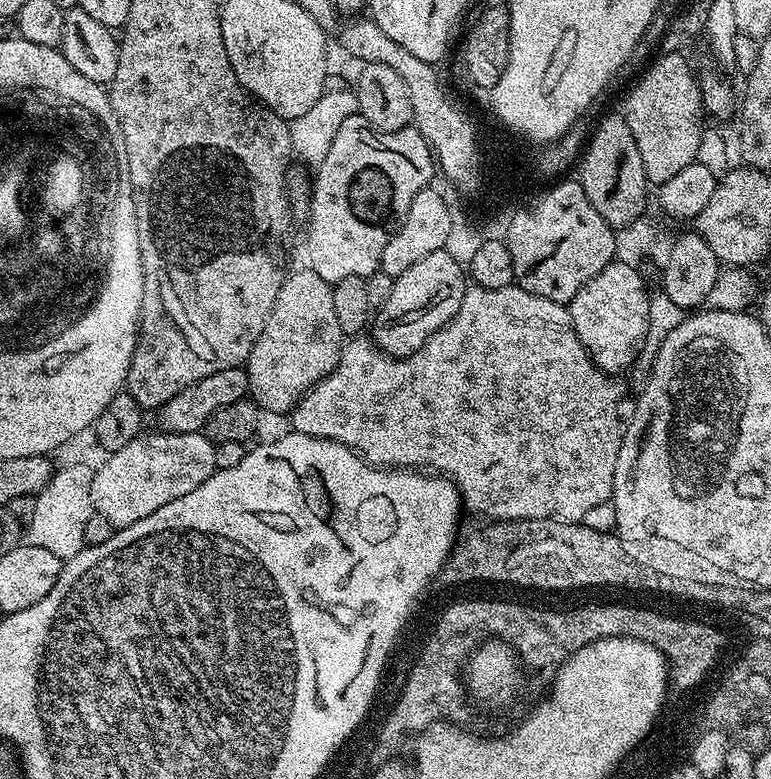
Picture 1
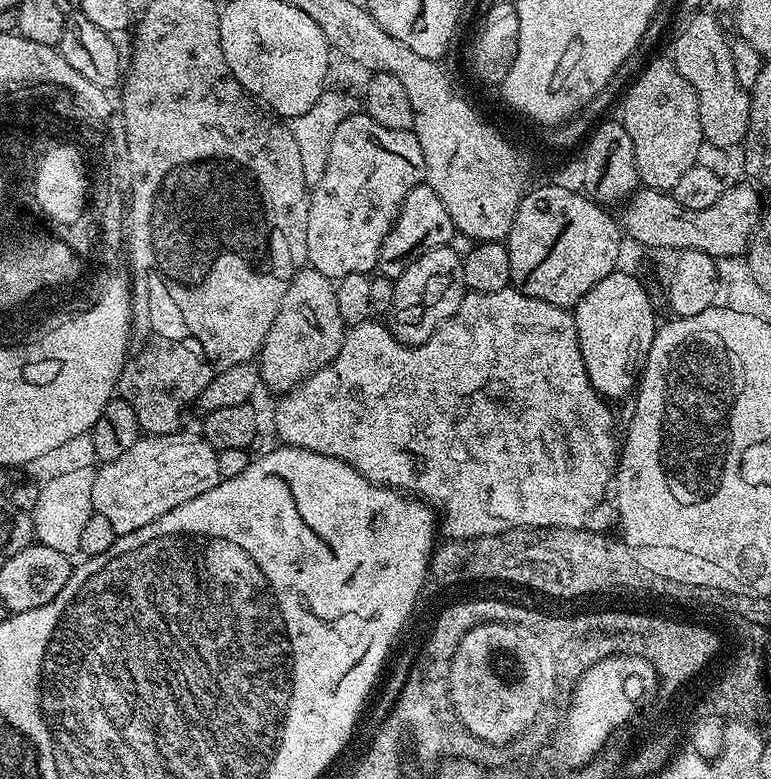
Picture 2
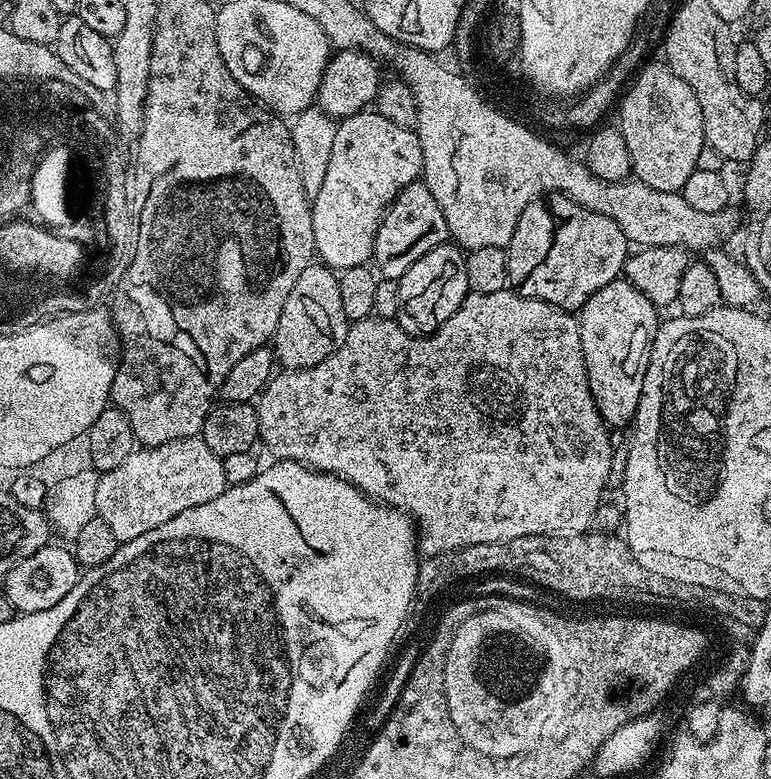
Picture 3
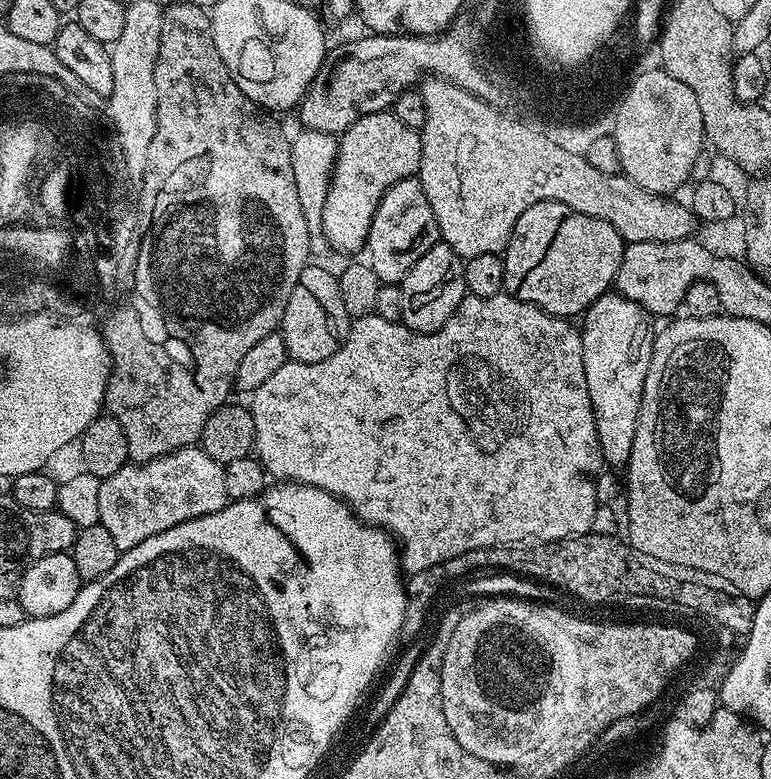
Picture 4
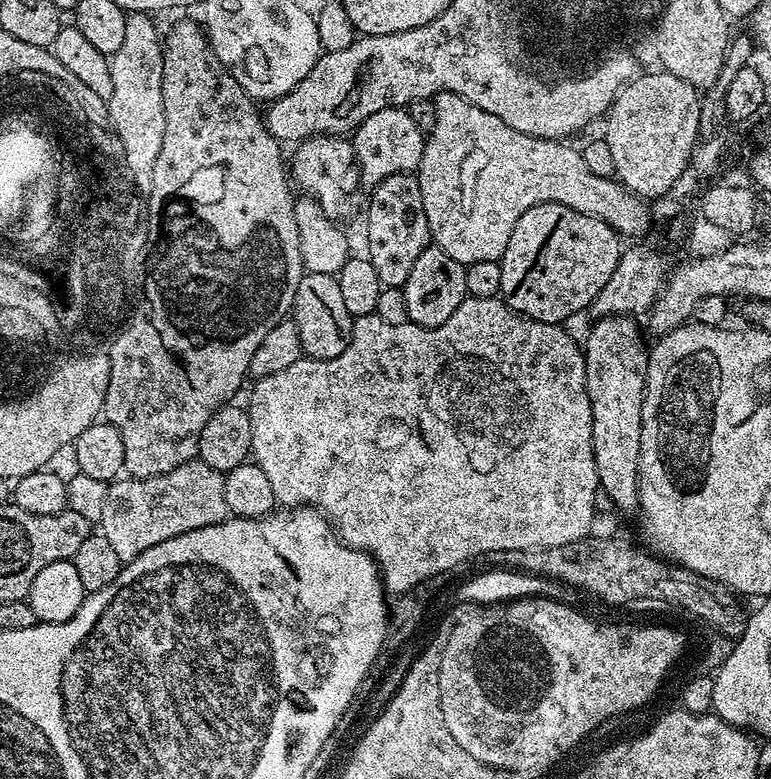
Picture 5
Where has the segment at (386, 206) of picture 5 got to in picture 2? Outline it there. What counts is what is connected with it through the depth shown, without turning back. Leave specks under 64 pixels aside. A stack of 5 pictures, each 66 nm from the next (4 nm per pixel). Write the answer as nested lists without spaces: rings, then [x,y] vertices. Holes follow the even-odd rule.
[[[427,182],[416,184],[414,190],[406,194],[398,218],[382,242],[382,250],[378,254],[376,263],[379,275],[388,276],[394,282],[403,272],[410,270],[410,266],[414,266],[414,262],[418,262],[422,254],[451,245],[452,236],[456,235],[456,227],[446,206],[442,206],[442,198],[434,194],[434,190]]]

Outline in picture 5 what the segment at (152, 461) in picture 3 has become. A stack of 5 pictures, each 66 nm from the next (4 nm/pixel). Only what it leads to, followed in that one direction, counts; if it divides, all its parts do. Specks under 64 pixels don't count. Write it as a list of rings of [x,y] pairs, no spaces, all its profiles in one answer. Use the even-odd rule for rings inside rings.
[[[197,458],[154,478],[113,480],[106,490],[106,507],[98,528],[120,561],[127,562],[138,558],[142,550],[166,542],[166,538],[178,538],[178,534],[217,524],[228,515],[223,475]]]

